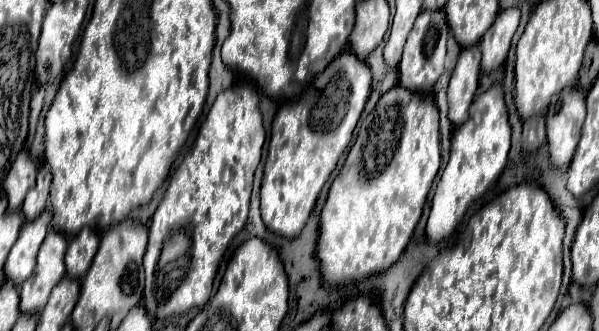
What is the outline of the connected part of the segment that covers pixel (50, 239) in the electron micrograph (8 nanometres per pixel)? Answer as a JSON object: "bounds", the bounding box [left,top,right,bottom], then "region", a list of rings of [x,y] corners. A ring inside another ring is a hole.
{"bounds":[20,231,68,313],"region":[[[50,231],[38,251],[32,277],[20,287],[20,311],[40,313],[52,287],[64,277],[64,253],[68,241],[60,231]]]}

